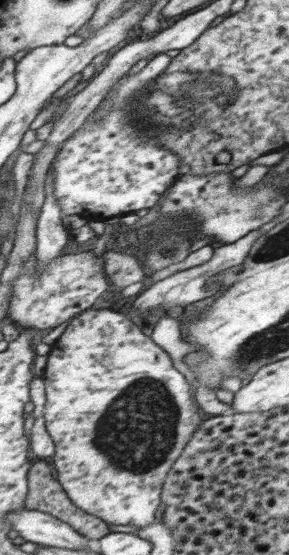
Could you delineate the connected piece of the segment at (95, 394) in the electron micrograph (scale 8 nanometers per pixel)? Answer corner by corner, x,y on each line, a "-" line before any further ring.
100,303
73,316
51,338
53,348
48,354
48,361
42,377
46,393
46,404
44,404
42,417
46,431
52,436
54,442
54,455
49,461
57,480
71,501
87,514
99,517
109,524
138,525
140,528
149,526
156,520
156,509
162,501
163,485
168,471
172,469
176,459
180,457
180,452
191,441
192,434
199,429
200,422
202,422
202,417
197,411
198,403
192,400
190,385
184,378
184,374
174,368
170,355
156,345
151,336
146,336
128,315
112,310
106,304

